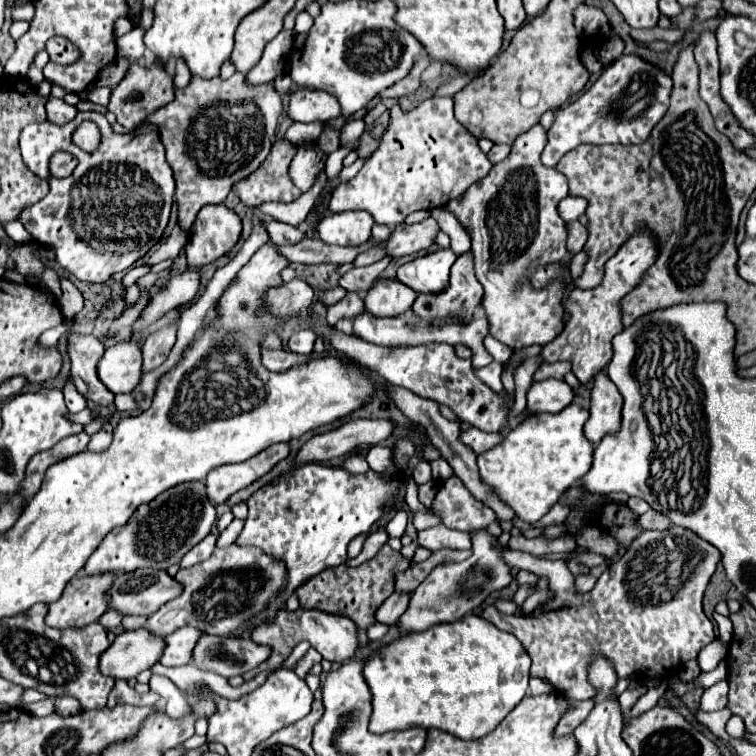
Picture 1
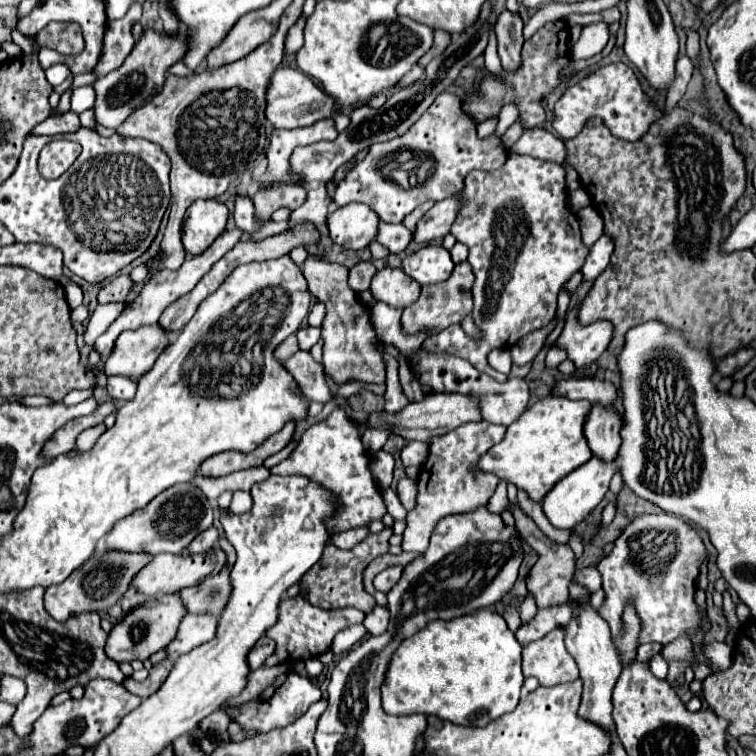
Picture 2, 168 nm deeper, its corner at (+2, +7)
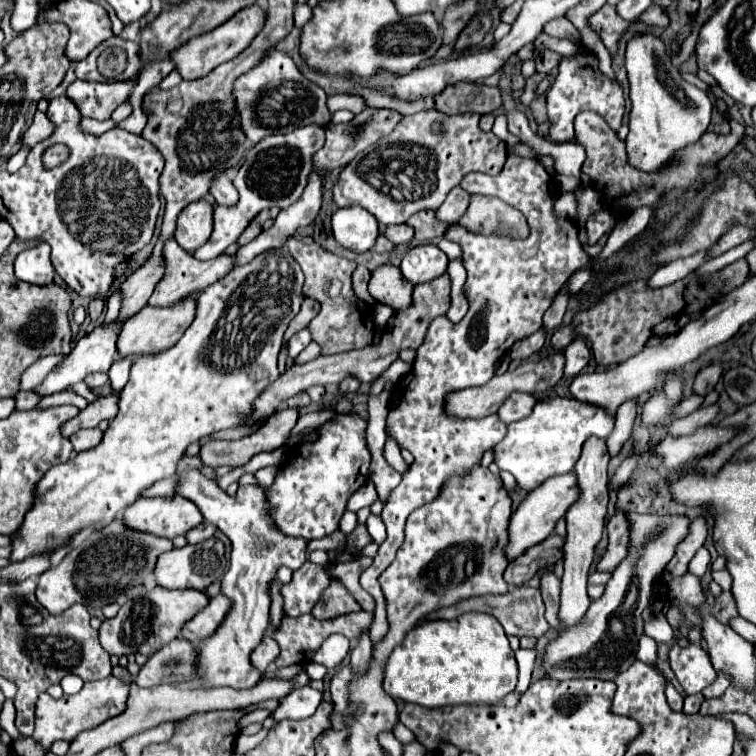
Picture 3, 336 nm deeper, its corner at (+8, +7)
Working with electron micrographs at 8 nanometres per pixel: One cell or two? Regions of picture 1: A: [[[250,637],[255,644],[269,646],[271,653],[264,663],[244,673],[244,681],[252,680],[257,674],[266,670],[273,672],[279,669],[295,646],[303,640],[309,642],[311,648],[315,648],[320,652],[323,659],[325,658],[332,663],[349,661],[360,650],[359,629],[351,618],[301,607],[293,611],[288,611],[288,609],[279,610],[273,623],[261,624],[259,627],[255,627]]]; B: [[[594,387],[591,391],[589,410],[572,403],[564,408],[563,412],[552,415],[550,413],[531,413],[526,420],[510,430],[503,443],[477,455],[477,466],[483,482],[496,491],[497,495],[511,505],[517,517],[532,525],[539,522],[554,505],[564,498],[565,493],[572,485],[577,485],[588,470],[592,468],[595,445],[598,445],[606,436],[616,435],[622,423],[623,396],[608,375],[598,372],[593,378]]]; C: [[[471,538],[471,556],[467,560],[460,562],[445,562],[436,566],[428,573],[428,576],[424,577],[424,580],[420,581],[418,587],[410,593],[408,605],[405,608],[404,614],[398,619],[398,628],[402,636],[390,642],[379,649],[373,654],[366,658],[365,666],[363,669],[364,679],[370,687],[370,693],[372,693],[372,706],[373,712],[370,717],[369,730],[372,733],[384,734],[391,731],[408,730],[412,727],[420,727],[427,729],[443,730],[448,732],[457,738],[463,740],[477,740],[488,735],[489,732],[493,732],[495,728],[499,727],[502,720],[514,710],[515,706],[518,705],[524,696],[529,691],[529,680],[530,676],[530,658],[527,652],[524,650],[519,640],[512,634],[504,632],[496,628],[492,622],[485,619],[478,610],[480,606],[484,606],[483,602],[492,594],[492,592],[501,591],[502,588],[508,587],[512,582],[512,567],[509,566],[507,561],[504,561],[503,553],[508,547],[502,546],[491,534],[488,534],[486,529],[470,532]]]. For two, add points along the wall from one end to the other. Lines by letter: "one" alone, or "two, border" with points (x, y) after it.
A: one
B: two, border (589, 410), (589, 416), (582, 426), (582, 432), (594, 445)
C: two, border (477, 612), (470, 612), (454, 621), (435, 623), (422, 631), (410, 632), (402, 636)

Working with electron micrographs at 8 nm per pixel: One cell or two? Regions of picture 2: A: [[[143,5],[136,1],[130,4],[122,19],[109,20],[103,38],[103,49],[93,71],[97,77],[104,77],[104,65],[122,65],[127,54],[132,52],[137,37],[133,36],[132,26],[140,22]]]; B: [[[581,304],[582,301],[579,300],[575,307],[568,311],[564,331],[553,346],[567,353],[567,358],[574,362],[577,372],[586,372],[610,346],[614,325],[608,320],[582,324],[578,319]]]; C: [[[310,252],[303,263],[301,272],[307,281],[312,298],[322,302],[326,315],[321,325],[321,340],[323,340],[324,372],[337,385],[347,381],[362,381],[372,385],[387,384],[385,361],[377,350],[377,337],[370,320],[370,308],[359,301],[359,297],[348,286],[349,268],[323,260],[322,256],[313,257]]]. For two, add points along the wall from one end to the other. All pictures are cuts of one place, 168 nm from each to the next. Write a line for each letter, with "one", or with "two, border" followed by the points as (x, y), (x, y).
A: one
B: one
C: one

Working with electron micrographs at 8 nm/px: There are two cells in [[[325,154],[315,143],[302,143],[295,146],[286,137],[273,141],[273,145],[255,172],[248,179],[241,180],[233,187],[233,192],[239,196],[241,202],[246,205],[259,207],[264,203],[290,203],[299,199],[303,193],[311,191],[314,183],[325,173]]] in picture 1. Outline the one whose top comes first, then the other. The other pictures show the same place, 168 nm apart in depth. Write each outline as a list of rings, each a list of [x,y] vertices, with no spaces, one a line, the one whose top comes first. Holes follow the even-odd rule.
[[[286,137],[273,141],[273,145],[255,172],[241,180],[233,192],[246,205],[259,207],[264,203],[290,203],[303,194],[288,175],[289,164],[296,154],[297,146]]]
[[[315,143],[297,146],[296,154],[289,164],[288,175],[302,193],[311,191],[314,183],[325,173],[328,156]]]

